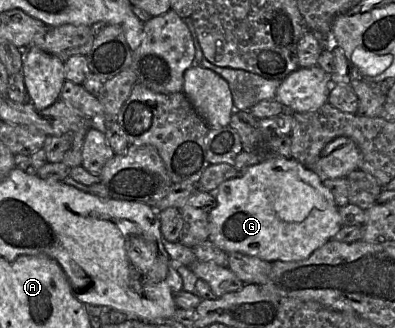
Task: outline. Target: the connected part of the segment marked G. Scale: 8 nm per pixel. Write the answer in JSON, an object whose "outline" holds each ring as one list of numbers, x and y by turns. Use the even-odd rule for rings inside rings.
{"outline":[[290,158,261,161,235,178,222,182,216,192,216,206,209,214,209,240,227,254,240,252,268,262,306,259,334,238,342,228,339,207,323,180,310,168]]}

